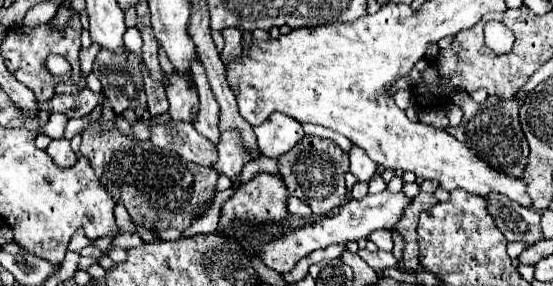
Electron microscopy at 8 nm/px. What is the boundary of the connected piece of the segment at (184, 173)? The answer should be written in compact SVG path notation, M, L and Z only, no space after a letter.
M104 99L104 115L98 123L92 123L82 133L80 153L90 161L102 187L112 193L116 203L128 209L136 225L150 231L186 229L196 213L210 207L218 173L212 167L188 163L176 153L160 149L150 141L132 141L130 137L116 133L116 129L96 133L96 125L108 125L108 121L114 121L114 117L116 113L112 111L108 99Z

